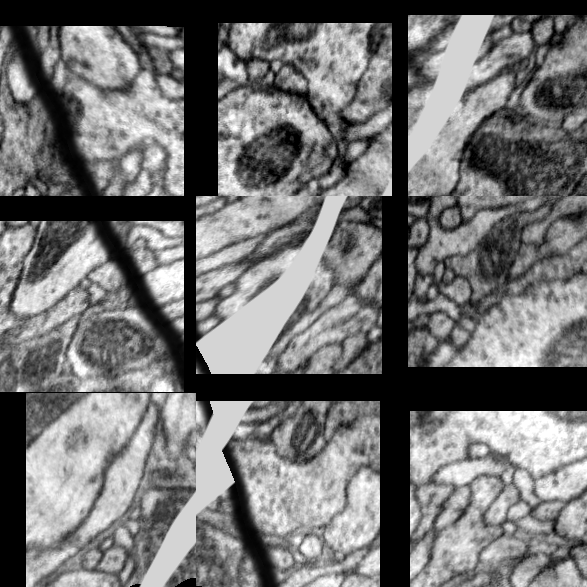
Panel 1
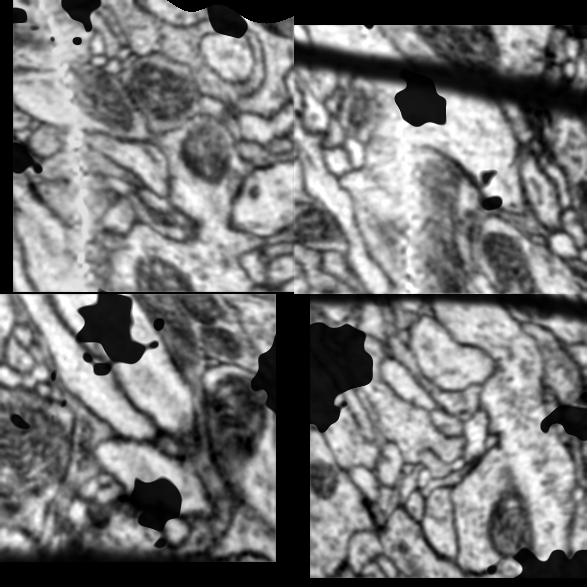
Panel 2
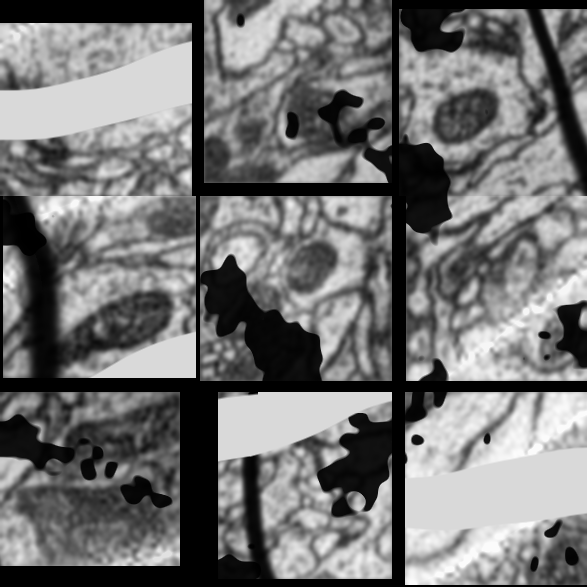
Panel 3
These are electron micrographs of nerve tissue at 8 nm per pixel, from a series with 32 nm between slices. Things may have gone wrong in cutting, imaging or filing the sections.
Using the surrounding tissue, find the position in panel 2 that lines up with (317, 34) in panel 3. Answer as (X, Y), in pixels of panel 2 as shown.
(46, 147)

